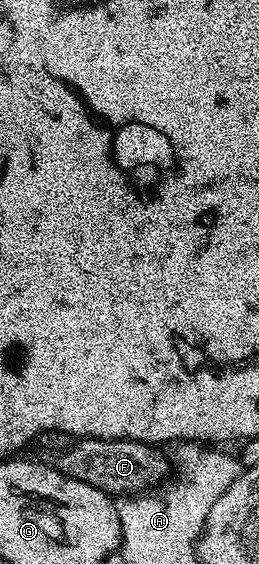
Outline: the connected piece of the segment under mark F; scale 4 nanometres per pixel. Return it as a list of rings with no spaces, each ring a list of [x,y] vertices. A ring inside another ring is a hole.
[[[82,437],[74,440],[67,451],[56,454],[55,467],[63,475],[79,479],[79,483],[87,483],[110,495],[140,495],[160,486],[170,476],[170,460],[168,463],[161,452],[160,448],[146,445],[143,441]]]

